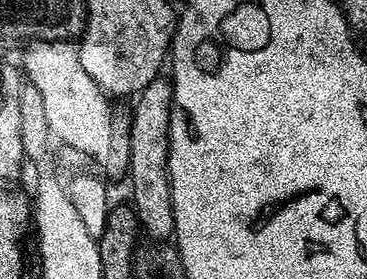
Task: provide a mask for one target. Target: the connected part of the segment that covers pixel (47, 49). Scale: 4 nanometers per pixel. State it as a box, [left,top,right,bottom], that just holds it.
[23,40,131,179]

